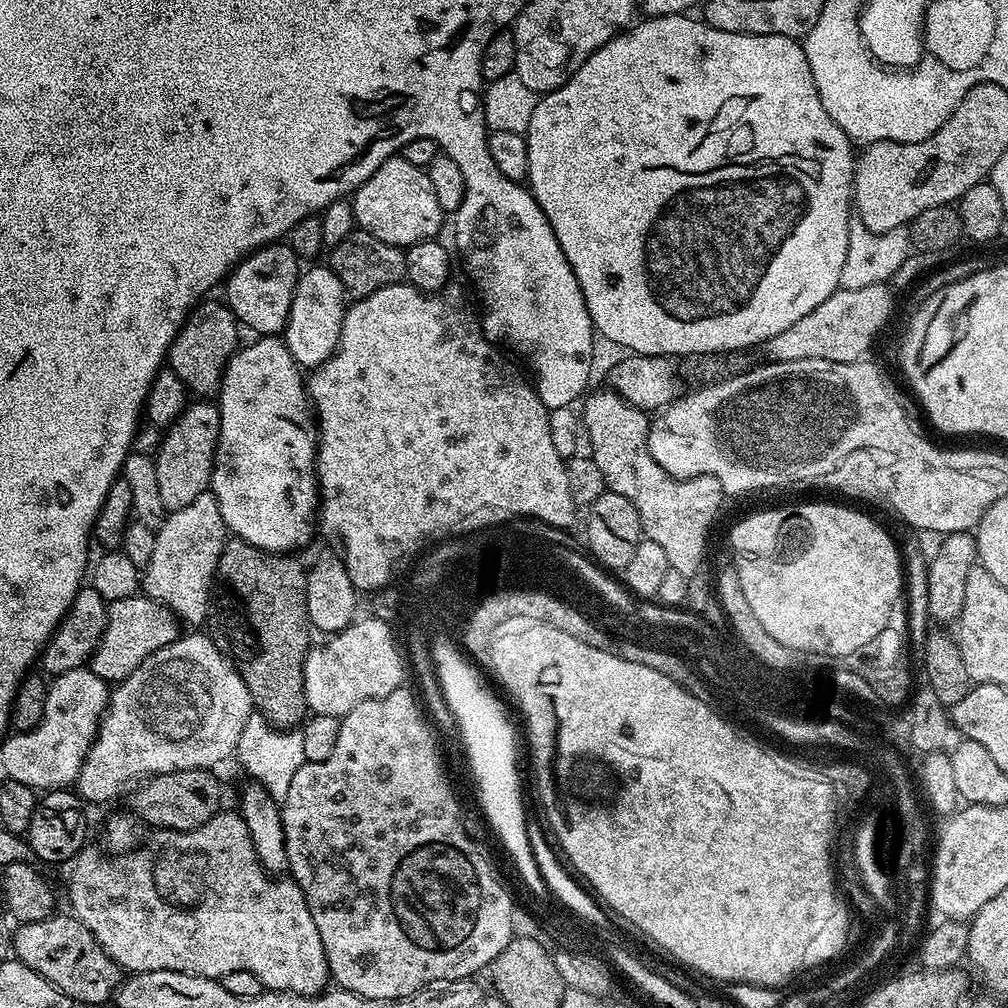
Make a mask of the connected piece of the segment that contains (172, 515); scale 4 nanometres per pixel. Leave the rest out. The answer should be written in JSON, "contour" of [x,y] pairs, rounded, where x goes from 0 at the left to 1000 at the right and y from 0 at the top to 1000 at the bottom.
{"contour":[[[209,486],[201,488],[188,502],[167,508],[154,530],[153,550],[149,550],[149,558],[141,565],[142,590],[165,600],[184,620],[201,620],[206,613],[214,563],[224,539],[222,515],[214,491]]]}

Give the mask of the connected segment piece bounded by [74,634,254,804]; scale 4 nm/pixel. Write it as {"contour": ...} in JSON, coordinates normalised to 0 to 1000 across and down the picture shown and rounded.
{"contour":[[[180,630],[169,641],[149,649],[149,653],[145,653],[145,657],[141,657],[133,669],[110,684],[107,703],[81,756],[74,785],[84,795],[103,798],[113,793],[122,782],[130,783],[144,772],[169,765],[213,763],[213,758],[220,757],[226,749],[229,751],[233,747],[241,721],[251,706],[252,699],[244,677],[240,677],[234,662],[225,651],[219,649],[209,631]]]}

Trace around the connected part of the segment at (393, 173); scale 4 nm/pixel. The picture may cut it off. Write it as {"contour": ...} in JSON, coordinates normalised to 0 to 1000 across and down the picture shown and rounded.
{"contour":[[[400,153],[379,161],[379,165],[375,165],[375,169],[371,169],[371,173],[367,173],[367,177],[363,177],[363,181],[353,188],[348,199],[353,221],[360,229],[399,247],[404,247],[406,242],[436,235],[437,225],[442,218],[424,170],[403,161]]]}

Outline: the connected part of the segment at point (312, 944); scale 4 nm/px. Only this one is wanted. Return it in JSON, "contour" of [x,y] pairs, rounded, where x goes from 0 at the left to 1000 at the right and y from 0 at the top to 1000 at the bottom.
{"contour":[[[218,804],[213,810],[210,810],[205,815],[192,822],[187,824],[171,824],[168,821],[160,821],[152,824],[151,830],[147,834],[140,836],[138,839],[131,841],[130,844],[123,844],[118,847],[104,847],[94,845],[90,839],[84,840],[79,848],[74,850],[73,856],[70,858],[71,866],[67,869],[67,893],[71,896],[69,901],[70,908],[81,915],[81,919],[85,919],[89,923],[89,927],[93,927],[93,931],[101,938],[101,942],[105,942],[108,950],[119,957],[120,961],[126,962],[128,965],[144,964],[145,962],[177,962],[181,966],[196,966],[203,968],[209,972],[228,966],[228,962],[248,962],[248,966],[252,966],[252,970],[256,970],[256,974],[262,976],[263,981],[271,984],[291,984],[292,986],[302,986],[304,988],[316,988],[318,984],[326,979],[327,969],[325,967],[325,955],[323,954],[323,946],[319,942],[319,931],[315,931],[315,919],[312,919],[312,911],[308,911],[308,903],[304,899],[304,891],[300,887],[300,883],[294,878],[294,874],[289,871],[271,871],[267,866],[263,865],[262,860],[258,857],[258,852],[254,846],[252,835],[248,831],[248,823],[244,819],[244,815],[233,805],[223,806]]]}

